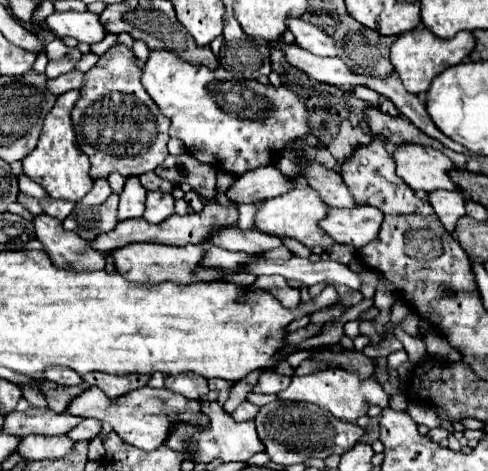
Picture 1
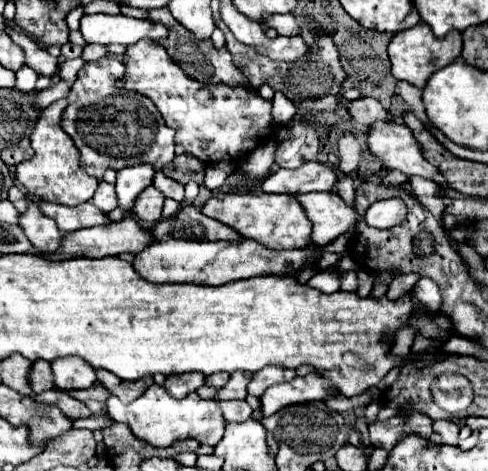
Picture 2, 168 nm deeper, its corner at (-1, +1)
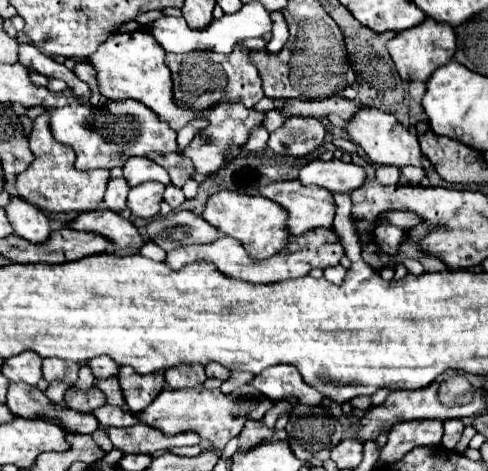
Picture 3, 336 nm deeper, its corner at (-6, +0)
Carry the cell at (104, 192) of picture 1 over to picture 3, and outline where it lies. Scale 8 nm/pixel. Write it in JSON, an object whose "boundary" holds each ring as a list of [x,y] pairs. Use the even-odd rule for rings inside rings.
{"boundary":[[[124,178],[110,180],[106,186],[106,194],[104,194],[104,206],[114,210],[114,212],[122,212],[126,208],[128,190],[130,190],[130,186]]]}

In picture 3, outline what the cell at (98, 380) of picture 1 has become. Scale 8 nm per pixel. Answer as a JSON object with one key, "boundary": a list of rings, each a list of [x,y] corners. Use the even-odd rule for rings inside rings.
{"boundary":[[[120,366],[116,378],[120,382],[128,408],[136,414],[138,410],[144,410],[154,400],[154,394],[158,394],[158,390],[164,388],[164,370],[140,376],[140,374],[134,374],[130,366]]]}

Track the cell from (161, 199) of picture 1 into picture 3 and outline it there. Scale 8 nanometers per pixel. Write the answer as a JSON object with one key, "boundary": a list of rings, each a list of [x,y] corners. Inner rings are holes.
{"boundary":[[[148,182],[142,186],[134,186],[128,194],[128,208],[134,216],[152,220],[160,212],[160,202],[164,200],[164,184]]]}

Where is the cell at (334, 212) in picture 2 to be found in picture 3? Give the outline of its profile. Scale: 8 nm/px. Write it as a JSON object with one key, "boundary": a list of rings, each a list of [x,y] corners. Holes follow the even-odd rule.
{"boundary":[[[286,180],[266,186],[266,190],[260,190],[260,196],[288,210],[288,226],[294,236],[304,236],[316,228],[332,228],[336,202],[326,188],[302,186],[298,180]]]}

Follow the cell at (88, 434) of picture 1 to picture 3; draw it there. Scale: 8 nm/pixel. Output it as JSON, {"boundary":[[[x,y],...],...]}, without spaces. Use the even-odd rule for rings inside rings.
{"boundary":[[[104,404],[102,408],[94,410],[94,416],[98,418],[100,426],[108,426],[108,424],[138,424],[138,418],[134,418],[134,414],[128,408],[120,408],[120,406],[112,406],[112,404]]]}

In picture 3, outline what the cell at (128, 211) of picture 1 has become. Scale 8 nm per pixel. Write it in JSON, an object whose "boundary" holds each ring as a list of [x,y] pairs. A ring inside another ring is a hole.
{"boundary":[[[128,158],[124,166],[124,178],[128,186],[138,186],[142,182],[162,182],[170,184],[170,176],[166,168],[158,166],[156,162],[148,158]]]}

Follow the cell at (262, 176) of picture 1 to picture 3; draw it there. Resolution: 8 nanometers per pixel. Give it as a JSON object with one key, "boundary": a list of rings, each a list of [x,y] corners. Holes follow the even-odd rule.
{"boundary":[[[316,158],[300,168],[298,180],[304,186],[316,184],[316,186],[322,186],[336,194],[336,192],[352,192],[352,190],[360,188],[366,180],[366,172],[362,166],[346,164],[336,158],[332,158],[328,162]]]}

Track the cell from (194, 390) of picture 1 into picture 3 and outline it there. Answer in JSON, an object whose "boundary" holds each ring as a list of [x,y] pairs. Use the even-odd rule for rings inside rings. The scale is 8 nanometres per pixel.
{"boundary":[[[176,366],[174,370],[166,372],[166,382],[170,388],[194,388],[204,384],[206,374],[204,366]]]}

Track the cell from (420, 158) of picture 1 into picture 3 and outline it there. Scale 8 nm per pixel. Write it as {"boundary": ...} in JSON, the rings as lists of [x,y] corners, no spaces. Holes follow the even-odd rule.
{"boundary":[[[364,106],[362,110],[358,110],[358,114],[346,124],[348,136],[352,142],[356,142],[358,146],[362,146],[362,150],[366,152],[366,156],[370,158],[370,162],[374,164],[390,164],[390,166],[424,166],[424,154],[420,150],[420,144],[416,140],[416,134],[410,132],[408,128],[404,128],[394,114],[376,110],[376,108],[368,108]]]}

